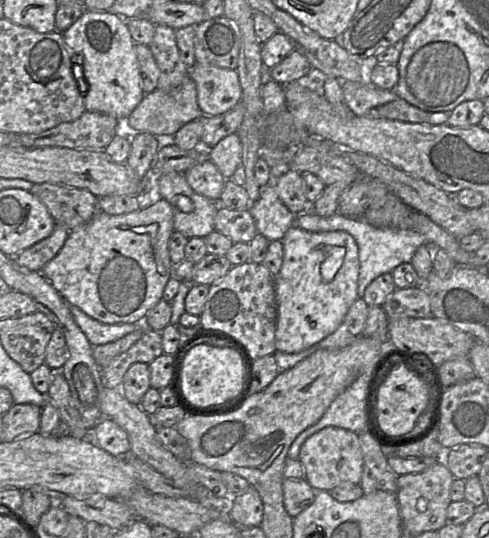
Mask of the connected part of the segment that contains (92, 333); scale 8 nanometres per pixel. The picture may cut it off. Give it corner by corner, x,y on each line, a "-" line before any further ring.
70,305
70,311
76,324
93,347
114,342
138,329
144,329
144,332
148,330
144,320
137,323
105,324
89,317
76,306

